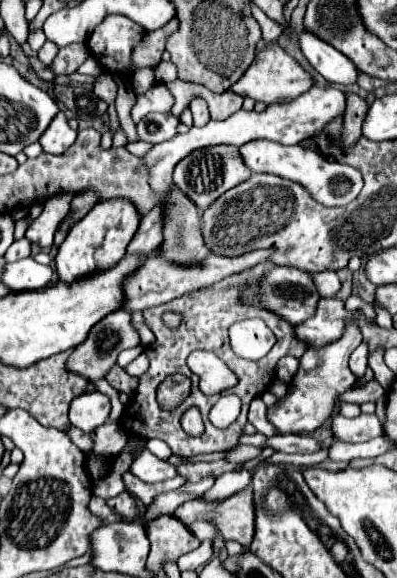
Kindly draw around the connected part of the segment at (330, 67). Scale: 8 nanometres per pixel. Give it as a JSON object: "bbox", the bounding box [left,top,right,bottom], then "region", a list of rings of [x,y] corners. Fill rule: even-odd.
{"bbox":[299,32,359,86],"region":[[[301,32],[299,42],[301,42],[301,50],[305,58],[323,78],[341,86],[357,84],[359,70],[345,54],[341,54],[327,42],[319,42],[319,38],[309,32]]]}

